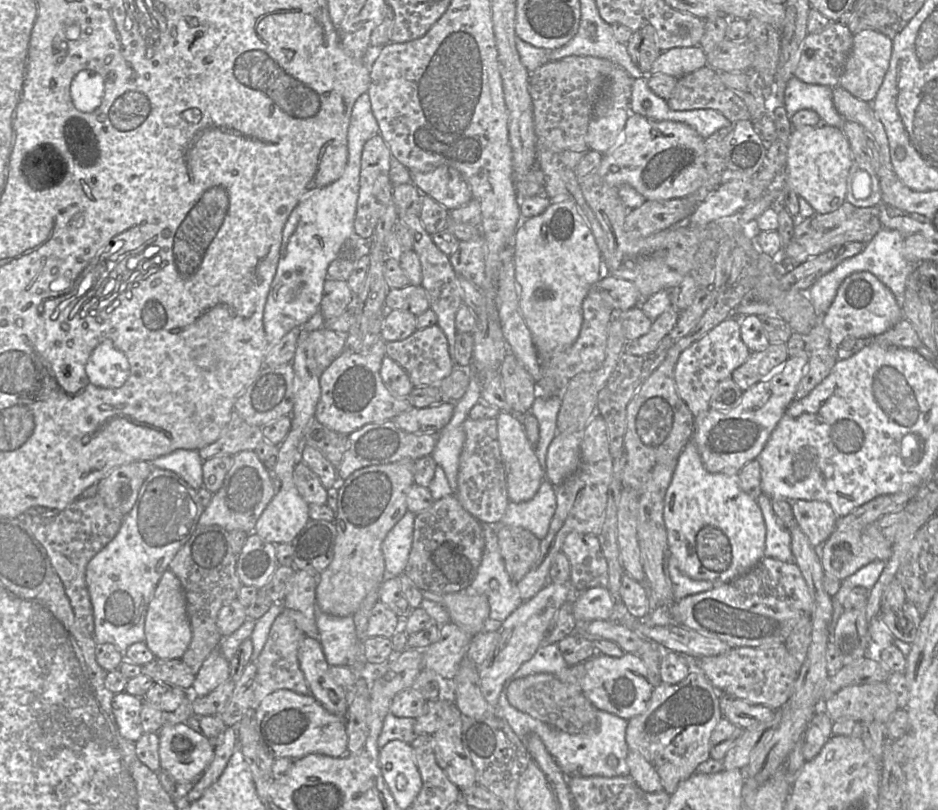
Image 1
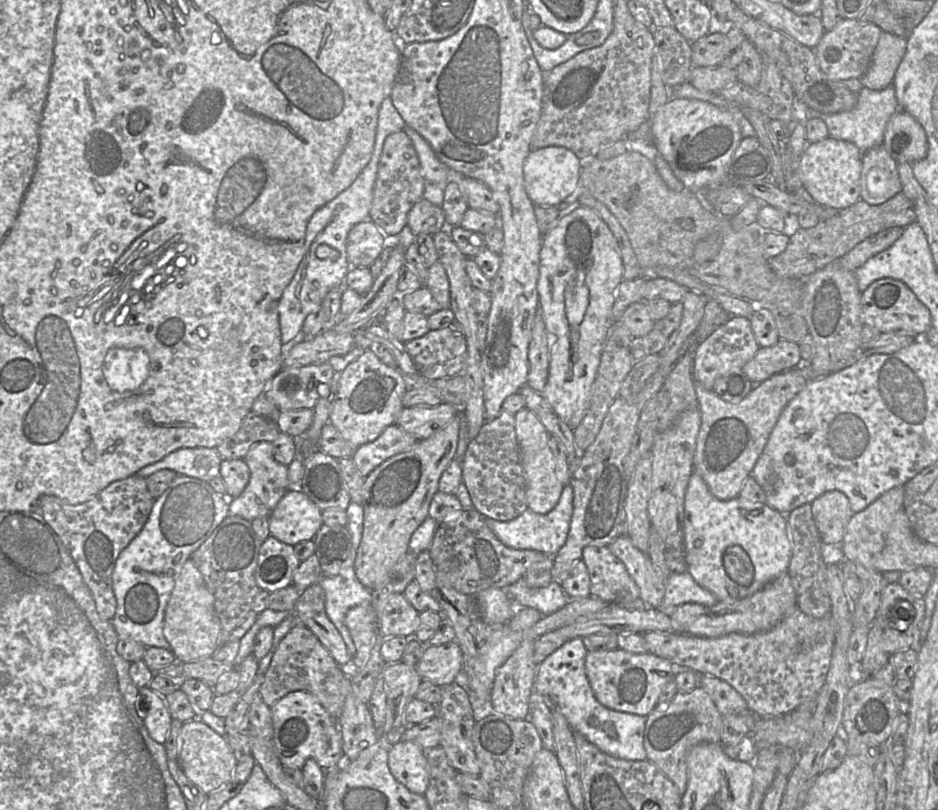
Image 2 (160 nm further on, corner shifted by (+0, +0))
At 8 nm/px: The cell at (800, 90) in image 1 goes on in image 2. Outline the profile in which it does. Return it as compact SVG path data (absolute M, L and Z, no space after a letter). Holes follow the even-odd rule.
M892 84L882 90L871 90L863 87L859 92L856 105L848 111L825 114L807 108L801 101L798 101L797 121L819 118L826 123L830 137L851 142L862 152L865 152L872 147L883 145L887 122L899 110L901 109Z

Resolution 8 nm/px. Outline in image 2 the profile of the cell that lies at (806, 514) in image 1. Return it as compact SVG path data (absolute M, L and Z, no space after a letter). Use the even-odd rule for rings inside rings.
M837 490L826 492L811 504L812 515L823 544L841 544L845 530L851 517L855 514L851 509L848 497Z

